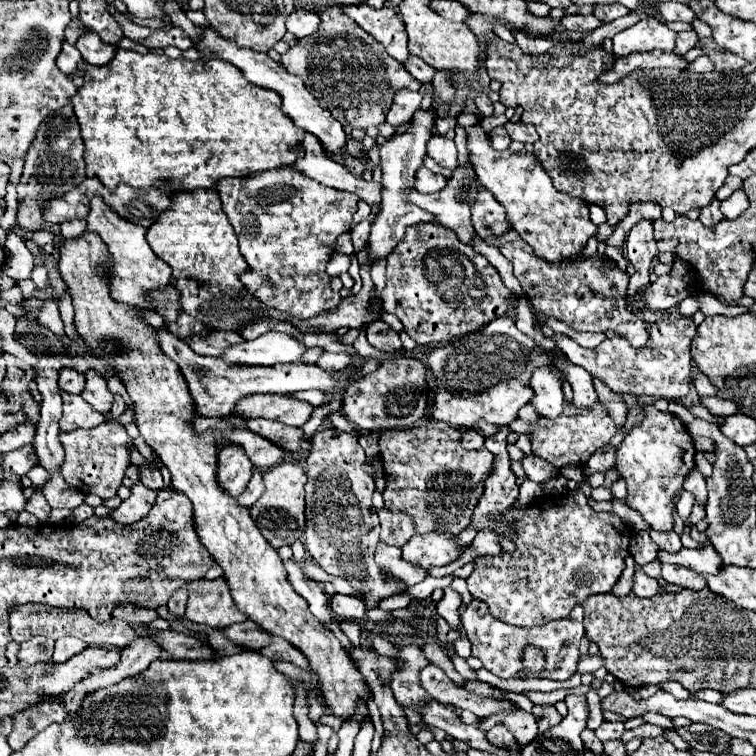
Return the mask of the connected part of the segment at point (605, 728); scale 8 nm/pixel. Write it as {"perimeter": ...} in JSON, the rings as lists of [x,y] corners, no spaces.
{"perimeter":[[[602,723],[598,729],[596,729],[596,737],[600,741],[610,741],[610,739],[620,739],[624,733],[624,723]]]}

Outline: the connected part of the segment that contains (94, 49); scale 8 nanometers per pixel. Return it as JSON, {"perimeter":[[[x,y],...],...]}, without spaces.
{"perimeter":[[[90,31],[88,35],[82,35],[76,41],[76,49],[82,53],[84,61],[90,65],[108,65],[118,51],[116,45],[106,45],[94,31]]]}

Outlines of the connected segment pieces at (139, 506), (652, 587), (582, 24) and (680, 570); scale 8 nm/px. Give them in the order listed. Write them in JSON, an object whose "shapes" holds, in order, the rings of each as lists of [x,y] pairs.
{"shapes":[[[[136,481],[132,485],[132,495],[126,501],[122,501],[122,505],[112,513],[112,517],[118,523],[136,523],[152,509],[154,501],[156,501],[156,491],[144,487],[142,481]]],[[[642,567],[636,569],[636,575],[634,575],[634,593],[638,597],[654,597],[658,591],[658,581],[648,577]]],[[[566,15],[558,21],[558,25],[562,29],[568,29],[568,31],[580,31],[580,33],[590,33],[598,27],[598,19],[594,15]]],[[[662,565],[662,579],[668,581],[670,585],[678,585],[692,591],[700,591],[706,587],[706,581],[702,575],[678,565]]]]}

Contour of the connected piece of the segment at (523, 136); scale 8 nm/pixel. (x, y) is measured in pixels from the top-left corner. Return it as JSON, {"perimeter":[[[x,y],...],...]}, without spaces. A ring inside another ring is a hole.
{"perimeter":[[[516,121],[516,123],[506,123],[504,125],[508,135],[512,137],[512,141],[522,141],[522,143],[536,143],[538,141],[538,133],[534,129],[534,125],[528,125],[528,123],[522,123],[522,121]]]}

